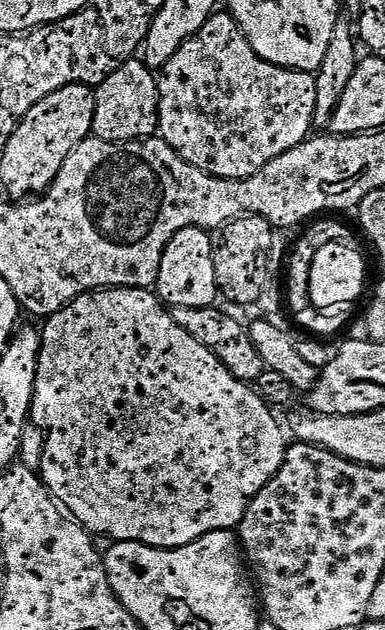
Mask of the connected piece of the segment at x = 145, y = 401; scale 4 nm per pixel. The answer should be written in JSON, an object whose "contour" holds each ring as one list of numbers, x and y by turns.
{"contour":[[101,287,97,291,79,295,61,310,48,314,47,324,41,327,41,353,35,392,31,398,30,418,34,426,36,423,47,430,47,440,43,443,43,467,41,466,44,485,74,513,75,518,88,531,96,536,112,535,110,538,115,541,142,540,151,537,147,535,160,535,163,538,160,540,182,545,200,539,209,531,238,528,257,489,262,489,278,473,277,465,282,465,285,461,289,439,284,424,282,427,271,412,272,404,250,382,236,377,208,344,189,334,175,320,174,314,163,308,162,302,164,300,154,290,145,287]]}

